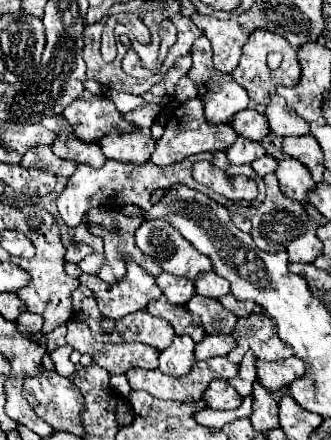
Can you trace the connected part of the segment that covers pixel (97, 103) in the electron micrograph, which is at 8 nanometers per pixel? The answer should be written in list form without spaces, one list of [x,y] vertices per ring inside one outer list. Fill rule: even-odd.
[[[84,90],[80,98],[76,98],[76,102],[72,102],[62,114],[82,142],[98,142],[110,130],[126,128],[126,122],[112,100],[102,94],[94,96],[88,90]]]

